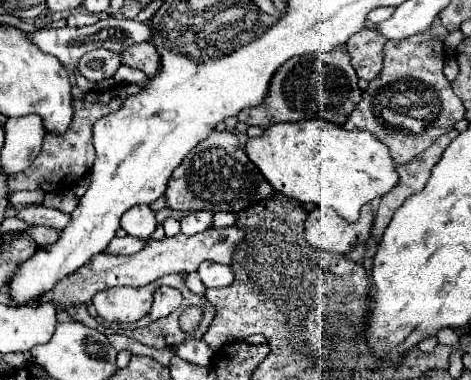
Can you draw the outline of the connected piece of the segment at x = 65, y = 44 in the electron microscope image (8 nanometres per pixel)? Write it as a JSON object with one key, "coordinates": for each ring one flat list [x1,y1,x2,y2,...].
{"coordinates":[[108,17,108,19,100,19,98,23,90,25,90,27,80,27,80,29,72,29,72,27,62,27,62,29,40,29,36,33,30,33,30,39,46,53,54,55,60,59,60,63,64,67,68,67,70,71,76,69,80,57,92,49,110,49,112,53,122,53,126,47,136,45,136,43,144,43,144,41,152,41,152,25,150,23,142,23,136,19,124,19,124,17]]}

